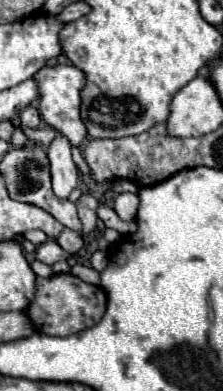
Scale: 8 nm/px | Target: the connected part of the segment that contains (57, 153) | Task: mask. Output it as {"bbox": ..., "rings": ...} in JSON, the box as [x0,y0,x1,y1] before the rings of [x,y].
{"bbox":[48,132,78,198],"rings":[[[60,132],[48,146],[48,160],[52,172],[52,188],[58,198],[68,198],[68,194],[76,188],[78,168],[72,160],[72,144]]]}

